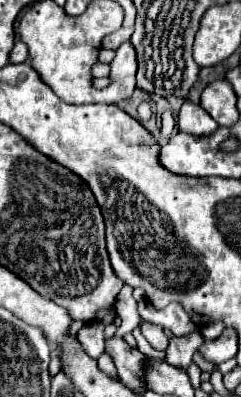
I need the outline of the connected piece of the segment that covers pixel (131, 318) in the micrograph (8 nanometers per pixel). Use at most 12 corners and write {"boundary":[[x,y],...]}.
{"boundary":[[124,286],[114,302],[122,324],[116,336],[132,332],[140,324],[132,288]]}

